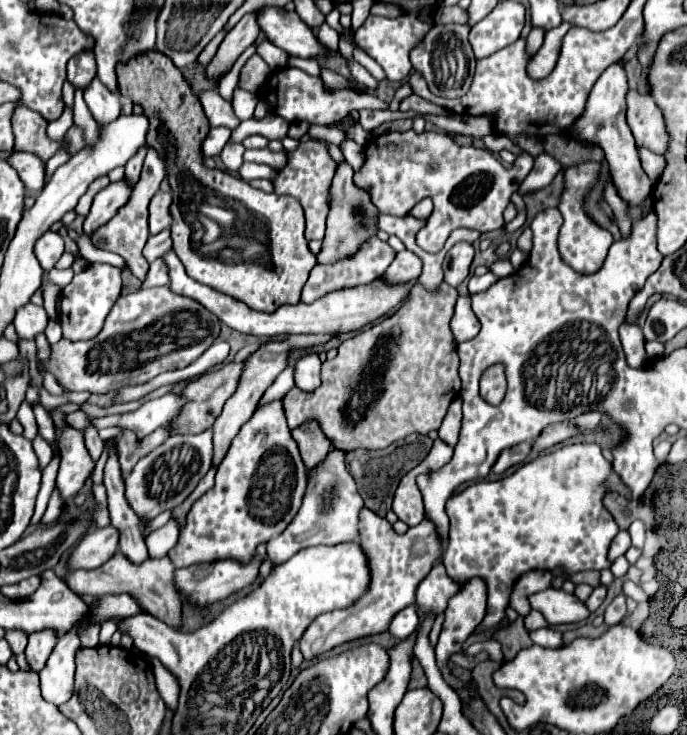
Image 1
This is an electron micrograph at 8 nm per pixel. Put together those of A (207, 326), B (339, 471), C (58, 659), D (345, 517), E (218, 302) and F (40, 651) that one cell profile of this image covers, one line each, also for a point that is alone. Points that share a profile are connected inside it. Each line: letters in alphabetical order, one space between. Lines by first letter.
A
B D
C
E
F

